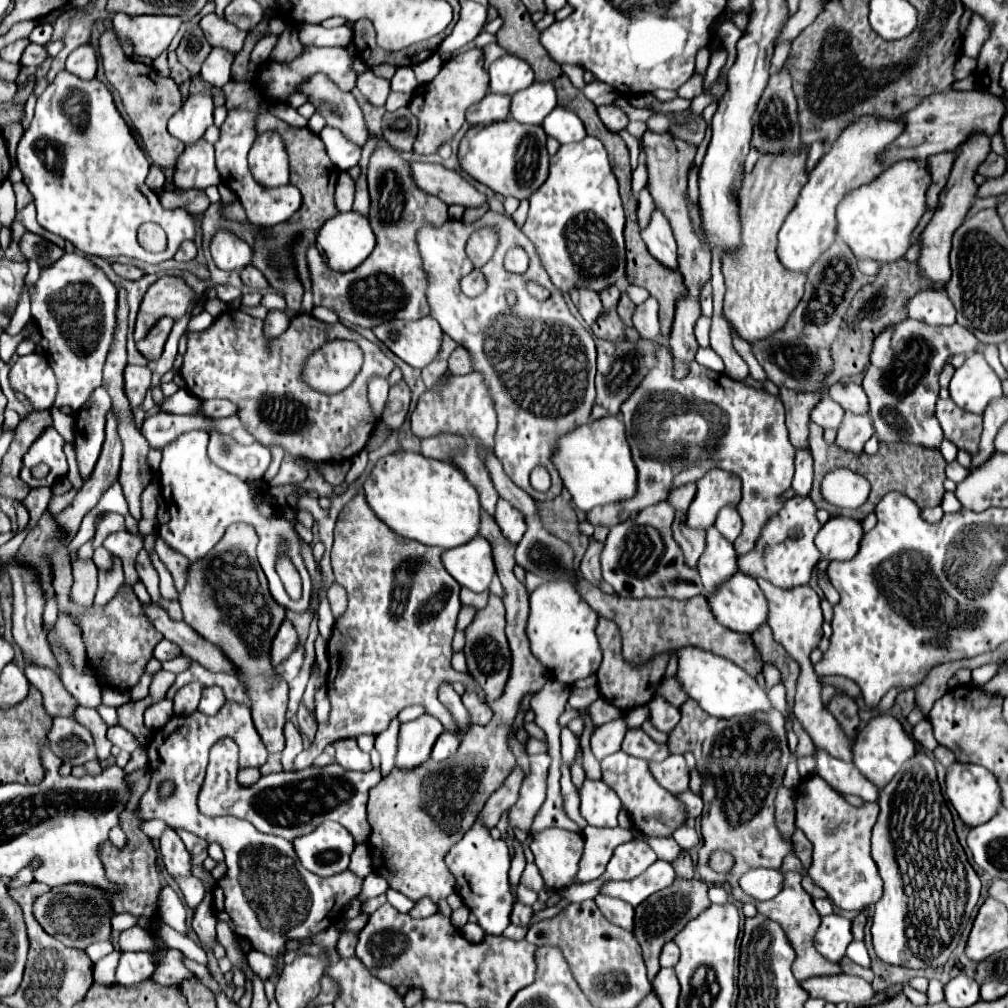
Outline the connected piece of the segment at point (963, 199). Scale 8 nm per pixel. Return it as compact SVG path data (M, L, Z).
M975 135L971 137L961 149L959 155L955 159L953 171L949 175L949 181L945 185L945 189L939 195L939 203L937 209L933 213L933 219L929 221L929 225L923 229L923 249L921 249L921 257L919 257L919 269L925 277L929 277L931 281L941 281L947 283L951 277L951 269L949 269L949 251L951 251L951 237L955 233L955 229L965 221L967 211L973 207L975 195L977 195L977 185L973 181L977 167L985 161L985 157L991 151L991 139L987 139L985 135Z

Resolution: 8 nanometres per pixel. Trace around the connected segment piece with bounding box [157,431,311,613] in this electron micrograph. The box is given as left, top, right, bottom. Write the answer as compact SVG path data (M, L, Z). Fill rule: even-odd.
M189 431L181 435L177 441L169 443L167 449L163 449L163 461L157 471L157 479L161 483L161 495L165 499L165 505L169 509L171 519L159 527L159 537L177 553L185 555L189 561L197 561L199 557L205 555L221 537L227 525L231 523L247 523L251 525L257 535L259 535L259 545L257 545L257 557L259 565L265 571L265 577L269 581L271 597L283 605L287 611L295 613L305 613L309 607L309 593L311 593L311 579L305 569L301 551L299 551L299 539L293 533L291 525L279 517L279 519L267 519L259 515L255 509L255 503L263 501L261 493L253 493L239 477L211 465L211 459L207 457L207 443L209 435L205 431ZM279 545L287 547L287 555L293 559L295 569L303 577L303 597L299 601L291 601L289 595L283 589L283 583L275 571L275 561L279 553Z

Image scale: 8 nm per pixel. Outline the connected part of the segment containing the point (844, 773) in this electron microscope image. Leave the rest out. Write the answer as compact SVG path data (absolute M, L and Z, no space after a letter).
M815 751L815 761L819 777L823 777L831 789L843 795L857 795L864 802L877 801L879 789L867 781L867 777L863 777L853 763L843 763L825 751Z

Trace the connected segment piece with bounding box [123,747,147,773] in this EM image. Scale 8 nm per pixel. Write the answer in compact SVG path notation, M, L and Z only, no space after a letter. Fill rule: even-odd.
M141 747L131 755L131 759L129 759L129 763L125 765L125 773L133 773L135 769L139 769L139 767L145 767L147 765L147 753L145 751L141 751Z

